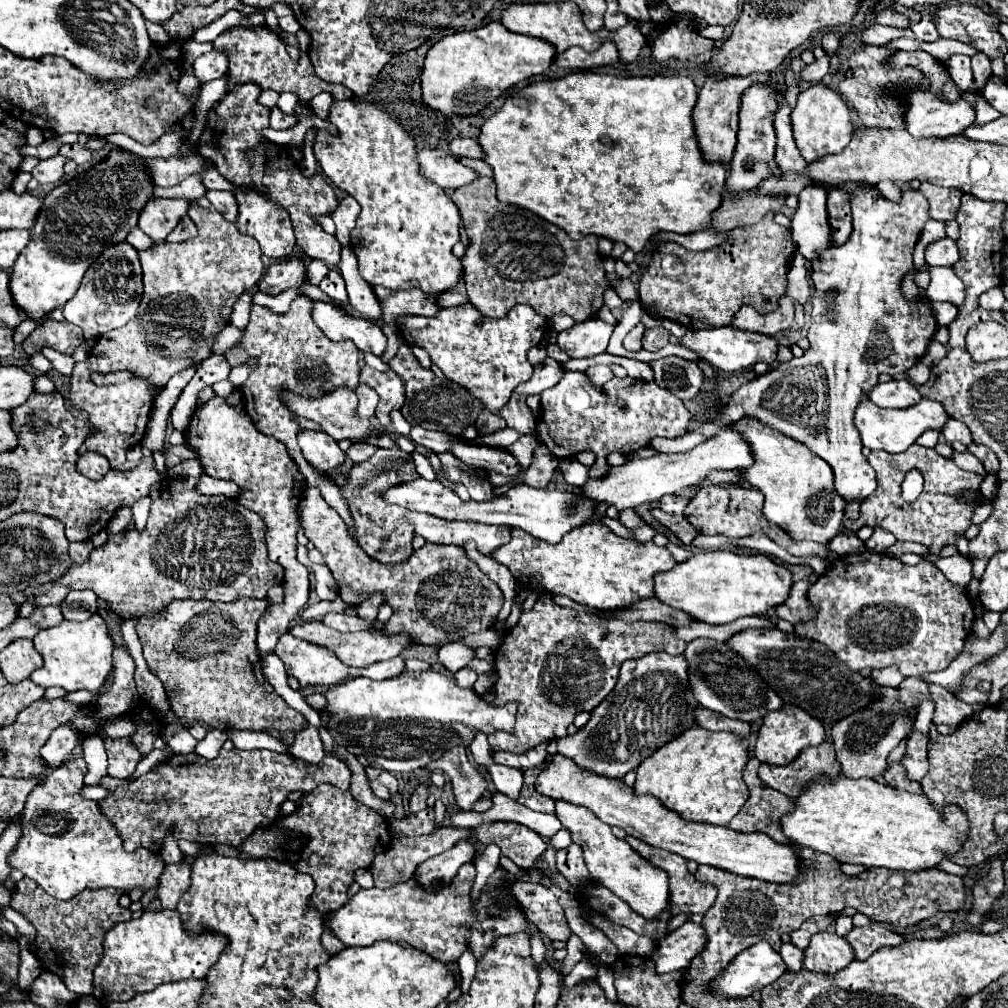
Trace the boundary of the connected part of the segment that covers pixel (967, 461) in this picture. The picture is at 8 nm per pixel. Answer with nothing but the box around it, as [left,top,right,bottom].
[954,451,986,475]

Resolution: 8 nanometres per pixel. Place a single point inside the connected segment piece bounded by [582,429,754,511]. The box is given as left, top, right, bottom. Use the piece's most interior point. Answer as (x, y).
(638, 481)

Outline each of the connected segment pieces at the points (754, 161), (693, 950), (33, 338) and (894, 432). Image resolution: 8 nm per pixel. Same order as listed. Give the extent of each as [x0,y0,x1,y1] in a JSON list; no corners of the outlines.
[[726,81,780,195],[650,923,706,975],[22,319,84,355],[854,397,948,453]]

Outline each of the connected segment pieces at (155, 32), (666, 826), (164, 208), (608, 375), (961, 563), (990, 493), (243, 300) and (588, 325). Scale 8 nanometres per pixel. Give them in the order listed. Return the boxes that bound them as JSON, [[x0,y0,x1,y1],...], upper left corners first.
[[146,20,170,45],[536,755,802,883],[138,199,188,243],[586,367,614,385],[936,553,972,587],[980,475,998,501],[230,293,252,329],[556,317,614,359]]

